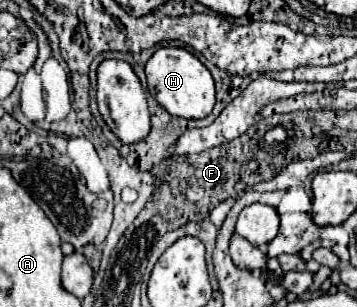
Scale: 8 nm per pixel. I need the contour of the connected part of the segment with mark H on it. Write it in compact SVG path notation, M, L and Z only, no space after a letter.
M161 47L145 65L147 89L153 99L175 117L183 119L203 119L211 113L215 105L215 83L209 69L187 49L181 47Z

